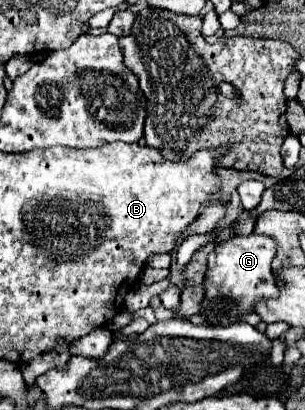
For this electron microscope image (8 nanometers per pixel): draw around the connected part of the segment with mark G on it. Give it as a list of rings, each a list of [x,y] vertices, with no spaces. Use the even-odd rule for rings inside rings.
[[[251,233],[247,237],[231,237],[225,243],[217,245],[207,259],[207,303],[203,303],[203,311],[207,325],[233,325],[243,315],[255,311],[255,303],[259,299],[273,299],[279,295],[279,289],[273,281],[271,261],[275,257],[275,243],[265,235]]]

